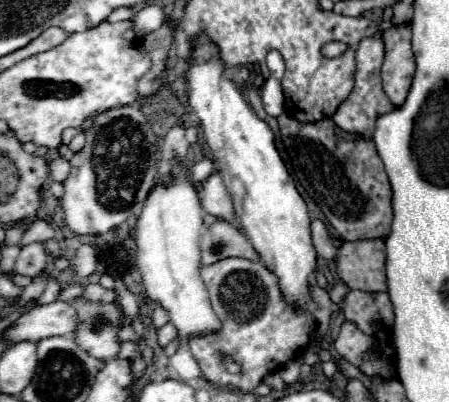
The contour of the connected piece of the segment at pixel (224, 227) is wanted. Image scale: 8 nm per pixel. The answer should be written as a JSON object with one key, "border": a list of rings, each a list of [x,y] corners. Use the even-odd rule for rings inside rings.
{"border":[[[217,220],[215,224],[203,230],[201,264],[207,266],[229,256],[243,256],[249,260],[259,260],[259,254],[255,252],[255,248],[251,246],[251,242],[245,238],[245,234],[239,228],[223,220]]]}

